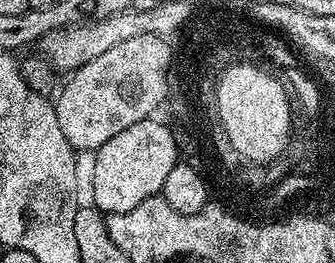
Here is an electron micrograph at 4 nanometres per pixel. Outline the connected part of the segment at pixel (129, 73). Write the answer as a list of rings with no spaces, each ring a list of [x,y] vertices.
[[[149,33],[117,42],[113,50],[105,50],[93,62],[85,62],[85,66],[70,73],[67,85],[58,89],[53,103],[57,122],[61,122],[61,131],[72,148],[90,153],[105,146],[121,130],[129,130],[129,126],[141,122],[140,116],[150,111],[163,94],[164,69],[167,69],[167,47],[163,37]]]

